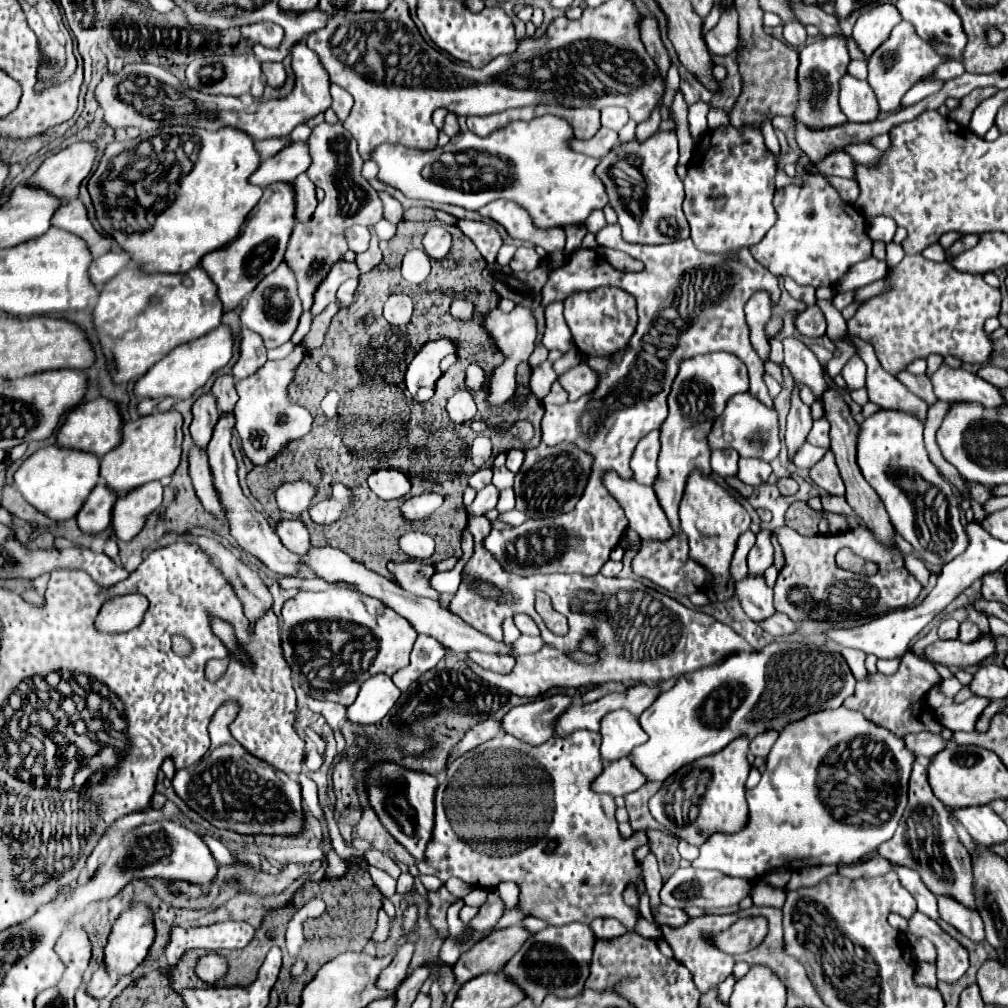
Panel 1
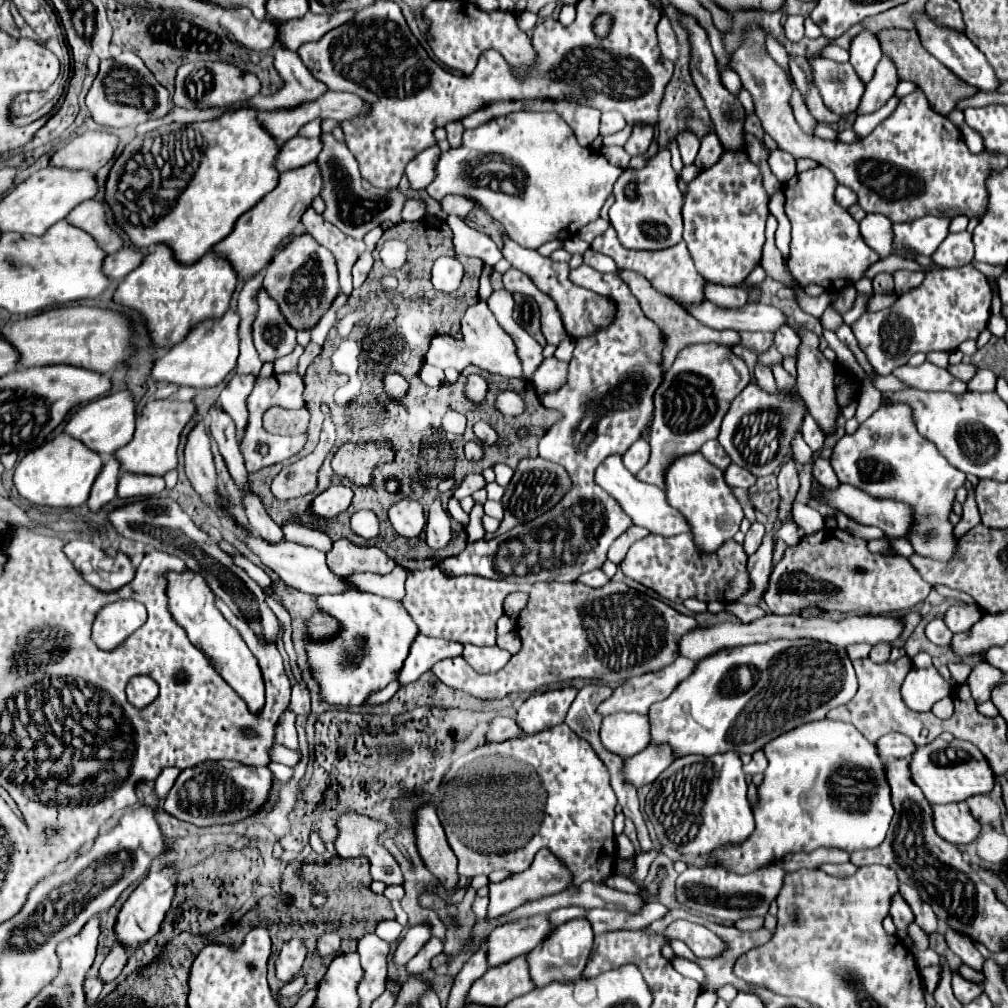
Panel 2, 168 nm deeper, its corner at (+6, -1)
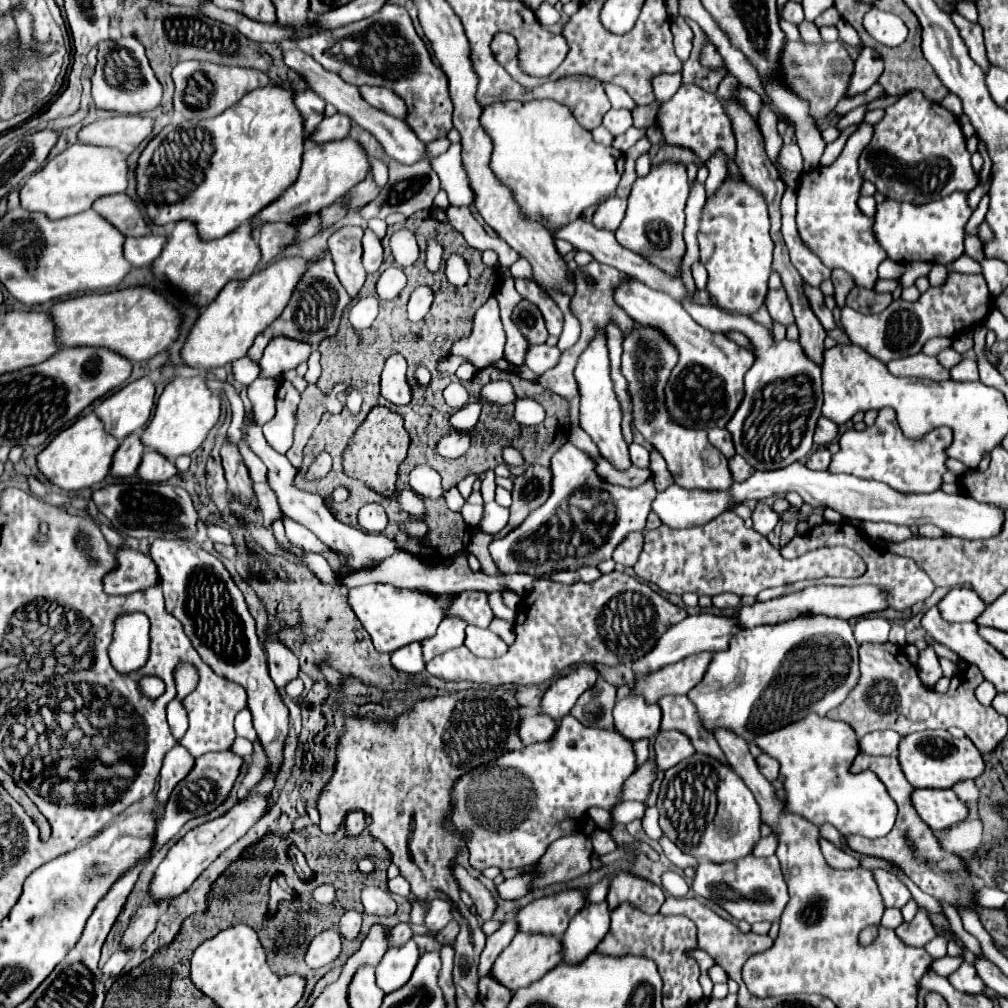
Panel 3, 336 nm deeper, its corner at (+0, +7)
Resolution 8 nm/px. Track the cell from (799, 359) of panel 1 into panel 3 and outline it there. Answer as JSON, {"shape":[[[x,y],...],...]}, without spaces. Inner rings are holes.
{"shape":[[[770,289],[766,295],[766,307],[774,321],[780,321],[782,325],[794,323],[792,307],[790,307],[790,301],[788,301],[788,295],[784,289]]]}

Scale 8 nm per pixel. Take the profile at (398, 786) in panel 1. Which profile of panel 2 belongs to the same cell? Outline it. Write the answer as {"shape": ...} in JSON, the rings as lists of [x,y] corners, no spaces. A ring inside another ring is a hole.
{"shape":[[[426,803],[414,811],[414,839],[416,849],[432,875],[440,879],[444,889],[456,889],[456,855],[448,847],[444,829],[438,821],[436,809],[432,803]]]}

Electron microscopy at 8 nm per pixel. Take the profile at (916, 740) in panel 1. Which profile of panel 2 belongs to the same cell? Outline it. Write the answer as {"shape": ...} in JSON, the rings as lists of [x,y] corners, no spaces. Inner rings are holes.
{"shape":[[[890,733],[884,735],[882,739],[878,739],[878,755],[884,759],[892,759],[892,757],[906,757],[910,759],[910,755],[916,751],[916,745],[910,737],[902,735],[902,733]]]}

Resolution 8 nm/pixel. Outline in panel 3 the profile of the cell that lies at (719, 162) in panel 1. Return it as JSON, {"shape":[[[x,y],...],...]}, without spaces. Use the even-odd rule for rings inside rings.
{"shape":[[[744,179],[722,183],[718,193],[704,205],[704,215],[698,231],[700,261],[708,271],[708,293],[716,299],[716,307],[750,317],[760,309],[768,291],[768,277],[772,273],[772,239],[770,219],[764,197]]]}

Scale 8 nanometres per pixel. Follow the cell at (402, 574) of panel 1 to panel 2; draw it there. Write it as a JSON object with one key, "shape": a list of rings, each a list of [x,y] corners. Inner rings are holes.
{"shape":[[[348,539],[334,541],[334,547],[332,551],[326,553],[326,557],[328,557],[328,567],[336,575],[342,575],[342,577],[348,577],[360,571],[388,575],[396,567],[394,559],[388,557],[382,549],[360,547],[360,545],[350,543]]]}

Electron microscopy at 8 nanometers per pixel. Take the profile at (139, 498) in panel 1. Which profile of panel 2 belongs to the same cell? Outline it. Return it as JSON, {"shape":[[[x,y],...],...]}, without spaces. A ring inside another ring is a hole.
{"shape":[[[122,473],[118,477],[118,497],[134,499],[134,497],[152,497],[164,491],[164,479],[152,475],[134,475]]]}

